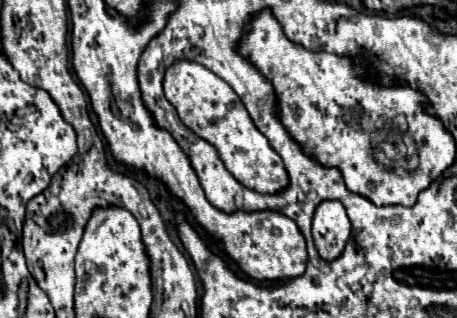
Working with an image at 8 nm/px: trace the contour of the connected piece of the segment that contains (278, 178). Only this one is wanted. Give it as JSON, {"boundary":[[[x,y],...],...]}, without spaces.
{"boundary":[[[176,62],[164,74],[164,96],[176,108],[186,128],[216,148],[226,170],[242,186],[260,194],[276,194],[288,186],[288,172],[282,158],[276,158],[268,140],[252,124],[238,94],[214,72],[202,68],[198,62]]]}

